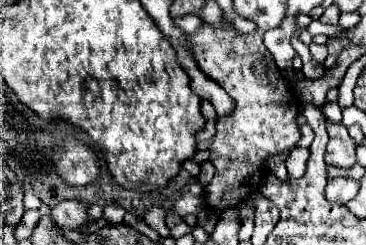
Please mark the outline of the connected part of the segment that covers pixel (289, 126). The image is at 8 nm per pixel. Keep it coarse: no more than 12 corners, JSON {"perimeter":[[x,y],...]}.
{"perimeter":[[203,28],[217,118],[205,200],[223,214],[301,140],[300,103],[259,34]]}

